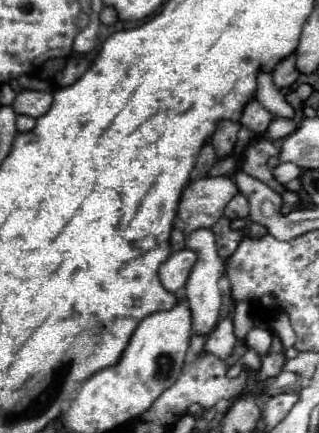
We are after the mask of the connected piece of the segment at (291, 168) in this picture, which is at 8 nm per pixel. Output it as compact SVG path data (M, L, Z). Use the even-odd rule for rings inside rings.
M280 163L276 169L274 169L274 177L282 183L282 185L288 185L292 181L296 181L300 177L302 169L296 165L296 163Z

